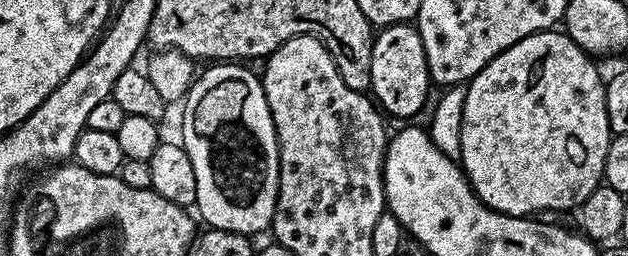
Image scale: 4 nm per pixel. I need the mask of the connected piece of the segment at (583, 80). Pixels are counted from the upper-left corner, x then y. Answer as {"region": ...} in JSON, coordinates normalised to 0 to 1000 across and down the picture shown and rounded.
{"region":[[[873,113],[868,121],[857,121],[852,137],[836,145],[830,160],[823,160],[811,191],[795,203],[787,230],[780,230],[761,285],[742,328],[740,352],[744,375],[740,379],[740,426],[737,430],[737,469],[734,473],[734,648],[737,680],[742,684],[744,703],[750,711],[750,730],[755,738],[763,781],[775,809],[785,813],[788,824],[796,824],[806,840],[838,840],[841,848],[850,844],[854,832],[865,832],[858,824],[903,824],[908,816],[919,816],[932,785],[932,770],[938,770],[938,754],[944,754],[947,730],[955,727],[960,695],[960,648],[963,645],[963,598],[973,563],[975,516],[970,488],[970,457],[965,441],[965,336],[962,297],[954,297],[954,277],[946,262],[943,219],[936,215],[933,199],[927,199],[916,164],[904,145],[895,117]]]}

